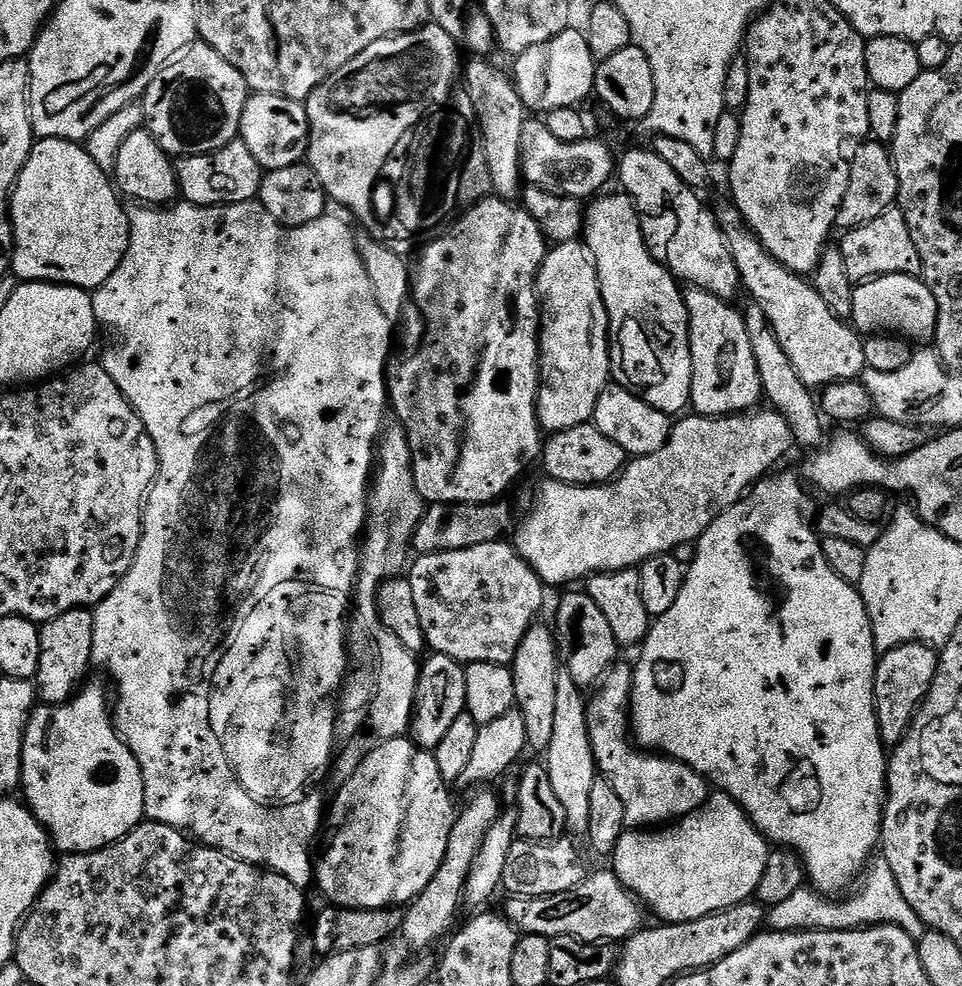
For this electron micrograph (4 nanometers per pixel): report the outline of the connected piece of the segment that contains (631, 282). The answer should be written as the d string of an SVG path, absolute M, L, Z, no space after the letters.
M627 194L608 195L591 201L592 209L591 206L587 209L582 236L594 254L602 302L608 311L611 379L654 406L654 410L683 413L692 399L692 359L684 292L667 267L652 257L631 198Z

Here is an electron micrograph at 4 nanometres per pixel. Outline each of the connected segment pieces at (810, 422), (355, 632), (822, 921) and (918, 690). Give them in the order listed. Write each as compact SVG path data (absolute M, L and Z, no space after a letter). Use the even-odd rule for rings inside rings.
M749 303L747 307L743 309L744 325L746 334L750 334L750 350L754 350L754 366L758 366L758 378L764 391L763 399L769 400L772 403L769 405L778 414L782 414L782 418L786 418L792 431L792 439L799 447L801 444L807 450L819 449L826 440L825 421L813 389L808 388L802 378L798 378L798 370L794 370L786 350L782 350L782 342L778 342L766 314L762 314L762 306Z
M255 199L255 200L247 200L247 201L246 201L246 202L238 202L238 203L237 203L237 204L219 204L219 205L218 205L218 206L210 206L210 207L209 207L209 208L203 208L203 207L202 207L202 206L198 206L198 205L197 205L197 204L189 204L189 203L187 203L187 202L176 202L176 203L173 203L173 204L172 204L172 205L171 205L171 206L132 206L132 208L131 208L131 207L129 207L129 208L128 208L128 209L127 209L127 214L128 214L128 225L129 225L129 226L130 226L130 242L129 242L129 243L128 243L128 249L127 249L127 250L126 250L126 254L125 254L125 255L124 255L124 257L123 257L123 258L122 258L122 262L121 262L121 263L120 263L120 265L119 265L119 266L118 266L118 270L114 270L114 274L110 274L110 278L106 278L106 282L102 282L102 286L101 286L101 287L100 287L100 288L98 288L98 289L95 289L95 291L93 291L93 292L92 292L92 293L91 293L91 298L92 298L92 305L93 305L93 306L94 306L94 314L95 314L95 315L96 315L96 323L97 323L97 325L99 325L99 327L100 327L100 328L101 328L101 329L104 329L104 328L109 328L109 330L110 330L110 331L112 331L112 348L108 348L108 349L106 349L106 350L105 350L105 352L104 352L104 360L103 360L103 359L102 359L102 367L104 367L104 369L105 369L105 370L106 370L106 374L110 374L110 378L114 378L114 386L118 386L118 390L122 390L122 394L123 394L123 395L124 395L124 396L125 396L125 397L126 397L126 398L127 398L127 400L128 400L128 401L129 401L129 402L130 402L130 406L131 406L131 407L132 407L132 409L133 409L133 410L135 410L135 411L136 411L136 413L137 413L137 414L138 414L138 418L139 418L139 419L140 419L140 421L142 421L142 423L144 423L144 429L146 429L146 431L147 431L147 432L148 432L148 433L149 433L149 434L150 434L150 438L151 438L151 439L152 439L152 441L153 441L153 442L154 442L154 446L155 446L155 447L156 447L156 453L157 453L157 454L158 454L158 458L159 458L159 459L160 459L160 474L159 474L159 476L157 476L157 477L156 477L156 483L155 483L155 484L153 484L153 485L152 485L152 488L151 488L151 489L150 489L150 491L148 491L148 494L147 494L147 497L146 497L146 503L145 503L145 506L144 506L144 532L143 532L143 534L142 534L142 535L141 535L141 536L140 536L140 545L139 545L139 546L138 546L138 554L137 554L137 555L136 555L136 557L135 557L135 558L134 558L134 562L133 562L133 563L132 563L132 565L131 565L131 566L130 566L130 570L129 570L129 571L128 571L128 572L127 572L127 573L126 573L126 575L125 575L125 576L124 576L124 577L123 577L123 578L121 578L121 580L120 580L120 581L119 581L119 582L118 582L118 586L114 586L114 590L113 590L113 591L112 591L112 593L110 593L110 594L109 594L109 596L107 596L107 598L105 598L105 600L104 600L104 601L103 601L103 602L101 602L101 604L97 604L97 605L95 605L95 608L94 608L94 646L93 646L93 647L92 647L92 664L93 664L93 665L96 665L96 666L98 666L98 664L101 664L101 666L102 666L102 667L104 667L104 668L105 668L105 670L106 670L106 671L108 671L108 672L109 672L109 674L110 674L110 675L112 675L112 680L113 680L113 682L114 682L114 683L116 683L116 700L115 700L115 696L114 696L114 723L115 723L115 725L116 725L116 732L117 732L117 733L118 733L118 735L120 735L120 737L121 737L121 738L122 738L122 742L123 742L123 743L124 743L124 745L125 745L125 746L126 746L126 747L128 747L128 748L129 748L129 749L130 749L130 750L131 750L131 751L132 751L132 753L133 753L133 754L134 754L134 758L135 758L135 759L136 759L136 761L137 761L137 762L138 762L138 766L139 766L139 767L140 767L140 769L141 769L141 770L142 770L142 782L143 782L143 783L144 783L144 814L145 814L145 817L147 817L147 819L148 819L148 820L149 820L149 821L151 821L151 823L154 823L154 824L165 824L165 825L166 825L166 826L170 826L170 827L171 827L171 828L176 828L176 829L178 829L178 831L180 831L180 832L182 832L182 833L185 833L185 834L187 834L187 835L188 835L188 836L189 836L189 837L192 837L192 838L195 838L195 839L196 839L196 840L197 840L197 841L199 841L199 843L202 843L202 844L206 844L206 845L208 845L208 847L210 847L210 848L216 848L216 849L217 849L217 850L218 850L218 851L219 851L219 852L225 852L225 853L226 853L226 854L230 854L230 855L231 855L231 856L237 856L237 858L238 858L238 859L240 859L240 860L245 860L245 861L246 861L246 862L250 862L250 863L251 863L251 864L254 864L254 865L257 865L257 866L259 866L259 867L262 867L262 868L267 868L267 869L268 869L268 871L270 871L270 872L277 872L277 873L278 873L278 874L282 874L282 875L283 875L283 876L285 876L285 877L286 877L286 878L290 878L290 882L294 882L294 886L298 886L298 887L299 887L299 888L300 888L300 889L301 889L301 890L307 890L307 889L309 889L309 888L311 888L311 887L313 887L313 884L314 884L314 845L315 845L315 844L316 844L316 843L317 843L317 840L318 840L318 837L319 837L319 836L320 836L320 835L321 835L321 832L322 832L322 825L323 825L323 823L324 823L324 821L325 821L325 819L326 819L326 800L325 800L325 804L324 804L324 792L323 792L323 790L322 790L322 789L320 789L320 786L316 786L316 785L319 785L319 784L320 784L320 783L321 783L321 781L320 781L320 780L319 780L319 778L317 778L317 777L316 777L316 764L320 764L320 772L321 772L321 774L323 774L323 776L324 776L324 777L327 777L327 776L328 776L328 775L329 775L329 772L327 772L327 770L326 770L326 769L325 769L325 768L324 768L324 764L333 764L333 765L332 765L332 770L331 770L331 773L330 773L330 780L331 780L331 779L332 779L332 780L333 780L333 782L334 782L334 784L333 784L333 785L336 785L336 786L339 786L339 785L341 785L341 784L344 784L344 783L345 783L345 782L346 782L346 781L347 781L347 780L348 780L348 779L349 779L349 778L350 778L350 777L351 777L351 776L352 776L352 775L353 775L353 774L354 774L354 770L358 770L358 766L359 766L359 765L360 765L360 764L361 764L361 762L362 762L362 761L364 761L364 757L365 757L365 756L367 756L367 755L368 755L368 753L369 753L369 752L371 752L371 751L372 751L372 749L373 749L373 747L374 747L374 744L373 744L373 742L383 742L383 741L386 741L386 740L398 740L398 739L401 739L401 737L403 737L403 736L404 736L404 735L405 735L405 733L407 733L407 732L408 732L408 731L409 731L409 729L411 729L411 726L412 726L412 707L413 707L413 706L414 706L414 702L415 702L415 701L416 701L416 684L417 684L417 683L418 683L418 681L420 681L420 664L419 664L419 663L418 663L418 660L417 660L417 657L416 657L416 656L415 656L415 655L413 655L413 653L410 653L410 652L408 652L408 651L407 651L407 650L406 650L406 646L402 646L402 642L398 642L398 638L394 638L394 634L390 634L390 633L389 633L389 632L385 632L385 631L384 631L384 623L382 623L382 621L380 621L380 615L379 615L379 614L378 614L378 606L377 606L377 605L376 605L376 596L377 596L377 595L379 595L379 593L380 593L380 586L381 586L381 584L383 584L383 583L384 583L384 581L386 581L386 580L390 580L390 579L393 579L393 578L396 578L396 577L399 577L399 576L400 576L400 575L401 575L401 573L403 573L403 572L404 572L404 571L405 571L405 569L407 569L407 568L408 568L408 567L409 567L409 564L410 564L410 555L409 555L409 556L408 556L408 552L409 552L409 553L410 553L410 549L411 549L411 548L412 548L412 535L413 535L413 534L414 534L414 532L415 532L415 530L416 530L416 527L417 527L417 526L418 526L418 525L419 525L419 522L420 522L420 519L422 519L422 517L424 517L424 513L425 513L425 511L426 511L426 501L425 501L425 500L423 500L423 499L422 499L422 497L421 497L421 496L420 496L420 495L419 495L419 494L418 494L418 490L417 490L417 489L416 489L416 487L415 487L415 486L414 486L414 474L413 474L413 473L412 473L412 455L411 455L411 454L410 454L410 446L409 446L409 445L408 445L408 439L407 439L407 438L406 438L406 434L405 434L405 433L404 433L404 428L403 428L403 427L402 427L402 426L401 426L401 425L400 425L400 421L399 421L399 420L397 420L397 419L396 419L396 417L395 417L395 415L394 415L394 413L393 413L393 411L392 411L392 409L391 409L391 407L390 407L390 405L389 405L389 402L388 402L388 382L387 382L387 379L386 379L386 373L387 373L387 371L388 371L388 361L389 361L389 359L390 359L390 357L391 357L391 356L392 356L392 355L393 355L393 352L394 352L394 349L392 349L392 344L393 344L393 348L394 348L394 329L393 329L393 326L392 326L392 323L390 323L390 322L389 322L389 321L388 321L388 319L387 319L387 318L386 318L386 314L382 314L382 306L378 306L378 298L374 298L374 290L373 290L373 289L372 289L372 287L371 287L371 286L370 286L370 274L366 274L366 266L362 266L362 258L361 258L361 257L360 257L360 251L359 251L359 250L358 250L358 249L356 249L356 236L355 236L355 235L354 235L354 232L351 232L351 230L350 230L350 229L348 229L348 224L347 224L347 222L346 222L346 221L344 221L344 220L339 220L339 218L338 218L338 217L336 217L336 216L331 216L331 214L325 214L325 215L323 215L323 216L320 216L320 217L319 217L319 218L317 218L317 220L315 220L315 221L314 221L314 222L310 222L310 223L309 223L309 224L307 224L307 225L306 225L306 226L298 226L298 227L297 227L297 228L285 228L285 227L284 227L284 225L283 225L283 224L279 224L279 222L278 222L278 221L277 221L277 220L275 220L275 219L274 219L274 218L270 218L270 214L269 214L269 213L268 213L268 211L267 211L267 210L266 210L266 209L265 209L265 208L263 208L263 206L261 206L261 204L260 204L260 201L259 201L259 199ZM168 476L188 476L188 497L186 497L186 514L185 514L185 515L184 515L184 523L183 523L183 524L184 524L184 525L186 525L186 527L188 527L188 540L180 540L180 535L178 535L178 530L174 530L174 529L172 529L172 528L168 528ZM373 630L374 630L374 631L376 631L376 632L378 632L378 634L380 634L380 633L381 633L381 634L380 634L380 636L381 636L381 637L380 637L380 638L379 638L379 639L378 639L378 640L377 640L377 642L376 642L376 640L375 640L375 638L374 638L374 637L372 637L372 632L373 632ZM336 708L364 708L364 716L365 716L365 718L366 718L366 719L368 719L368 736L369 736L369 738L370 738L370 739L372 739L372 741L371 741L371 742L370 742L370 741L368 741L368 740L348 740L348 741L346 741L346 742L345 742L345 744L344 744L344 749L342 749L342 750L341 750L341 752L340 752L340 757L338 757L338 758L337 758L337 757L336 757L336 743L338 743L338 742L339 742L339 740L340 740L340 736L339 736L339 734L338 734L338 733L336 733ZM310 786L312 786L312 787L313 787L313 786L316 786L316 789L314 789L314 790L313 790L313 792L312 792L312 793L310 793L310 794L309 794L309 796L308 796L308 797L306 797L306 798L305 798L305 800L300 800L300 801L298 801L298 802L297 802L297 804L284 804L284 805L282 805L282 806L281 806L281 808L271 808L271 806L270 806L270 805L268 805L268 804L272 804L272 803L274 803L274 802L275 802L275 800L296 800L296 799L298 799L298 798L299 798L299 796L300 796L300 795L302 795L302 794L303 794L303 792L304 792L304 791L306 791L306 790L307 790L307 788L308 788L308 787L310 787Z
M883 858L877 859L863 873L862 883L847 898L829 898L825 893L817 892L811 886L805 886L795 892L786 902L778 902L778 906L768 908L766 924L773 932L858 930L872 928L876 924L889 924L906 930L906 934L910 934L910 938L914 938L917 942L924 937L926 931L922 918L914 914L910 902L906 902L902 890L898 890L898 878L894 878L894 870Z
M917 640L883 653L877 659L874 674L874 706L880 740L885 746L895 746L902 742L912 719L924 705L939 665L937 649L931 644L919 644Z

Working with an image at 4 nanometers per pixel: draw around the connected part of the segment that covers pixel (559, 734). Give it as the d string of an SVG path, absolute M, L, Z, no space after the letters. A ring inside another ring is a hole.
M561 674L558 678L558 702L554 706L554 738L546 753L546 767L554 785L554 794L558 794L558 802L562 802L562 810L566 810L569 833L587 833L590 826L590 792L598 779L594 750L590 750L590 730L586 726L587 709L585 693L567 674Z

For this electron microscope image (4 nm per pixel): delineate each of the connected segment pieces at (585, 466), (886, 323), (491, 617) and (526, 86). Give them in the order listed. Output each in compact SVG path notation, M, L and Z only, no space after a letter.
M592 422L579 424L570 430L551 433L542 444L542 464L544 460L544 468L548 471L547 479L557 480L563 484L583 484L585 486L607 484L624 471L624 465L628 463L629 459L628 453L622 450L622 446L618 446L618 442L610 442L610 438L606 438L606 434L602 434L602 430L598 430L595 423Z
M884 275L878 276L873 280L863 281L855 287L852 310L851 323L861 335L901 335L916 344L918 344L918 342L931 343L935 339L938 306L934 299L933 292L926 286L921 277L910 275Z
M495 540L482 546L470 546L466 550L417 555L411 561L406 579L414 589L414 603L428 648L433 653L454 658L465 666L474 662L511 665L528 629L537 623L539 616L536 615L544 608L544 581L508 542Z
M569 26L562 34L550 38L550 42L530 46L530 50L519 53L515 60L516 65L510 68L510 75L529 113L547 114L554 110L574 108L583 105L583 100L593 95L598 62L594 54L590 54L590 42L586 42L579 27Z

